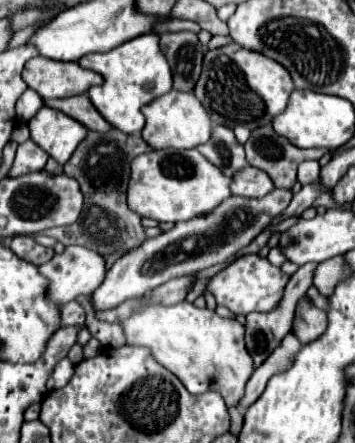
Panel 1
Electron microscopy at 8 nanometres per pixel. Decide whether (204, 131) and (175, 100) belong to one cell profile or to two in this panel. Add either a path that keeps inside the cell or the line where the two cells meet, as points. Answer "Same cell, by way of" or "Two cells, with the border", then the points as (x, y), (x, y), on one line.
Same cell, by way of (196, 110)

